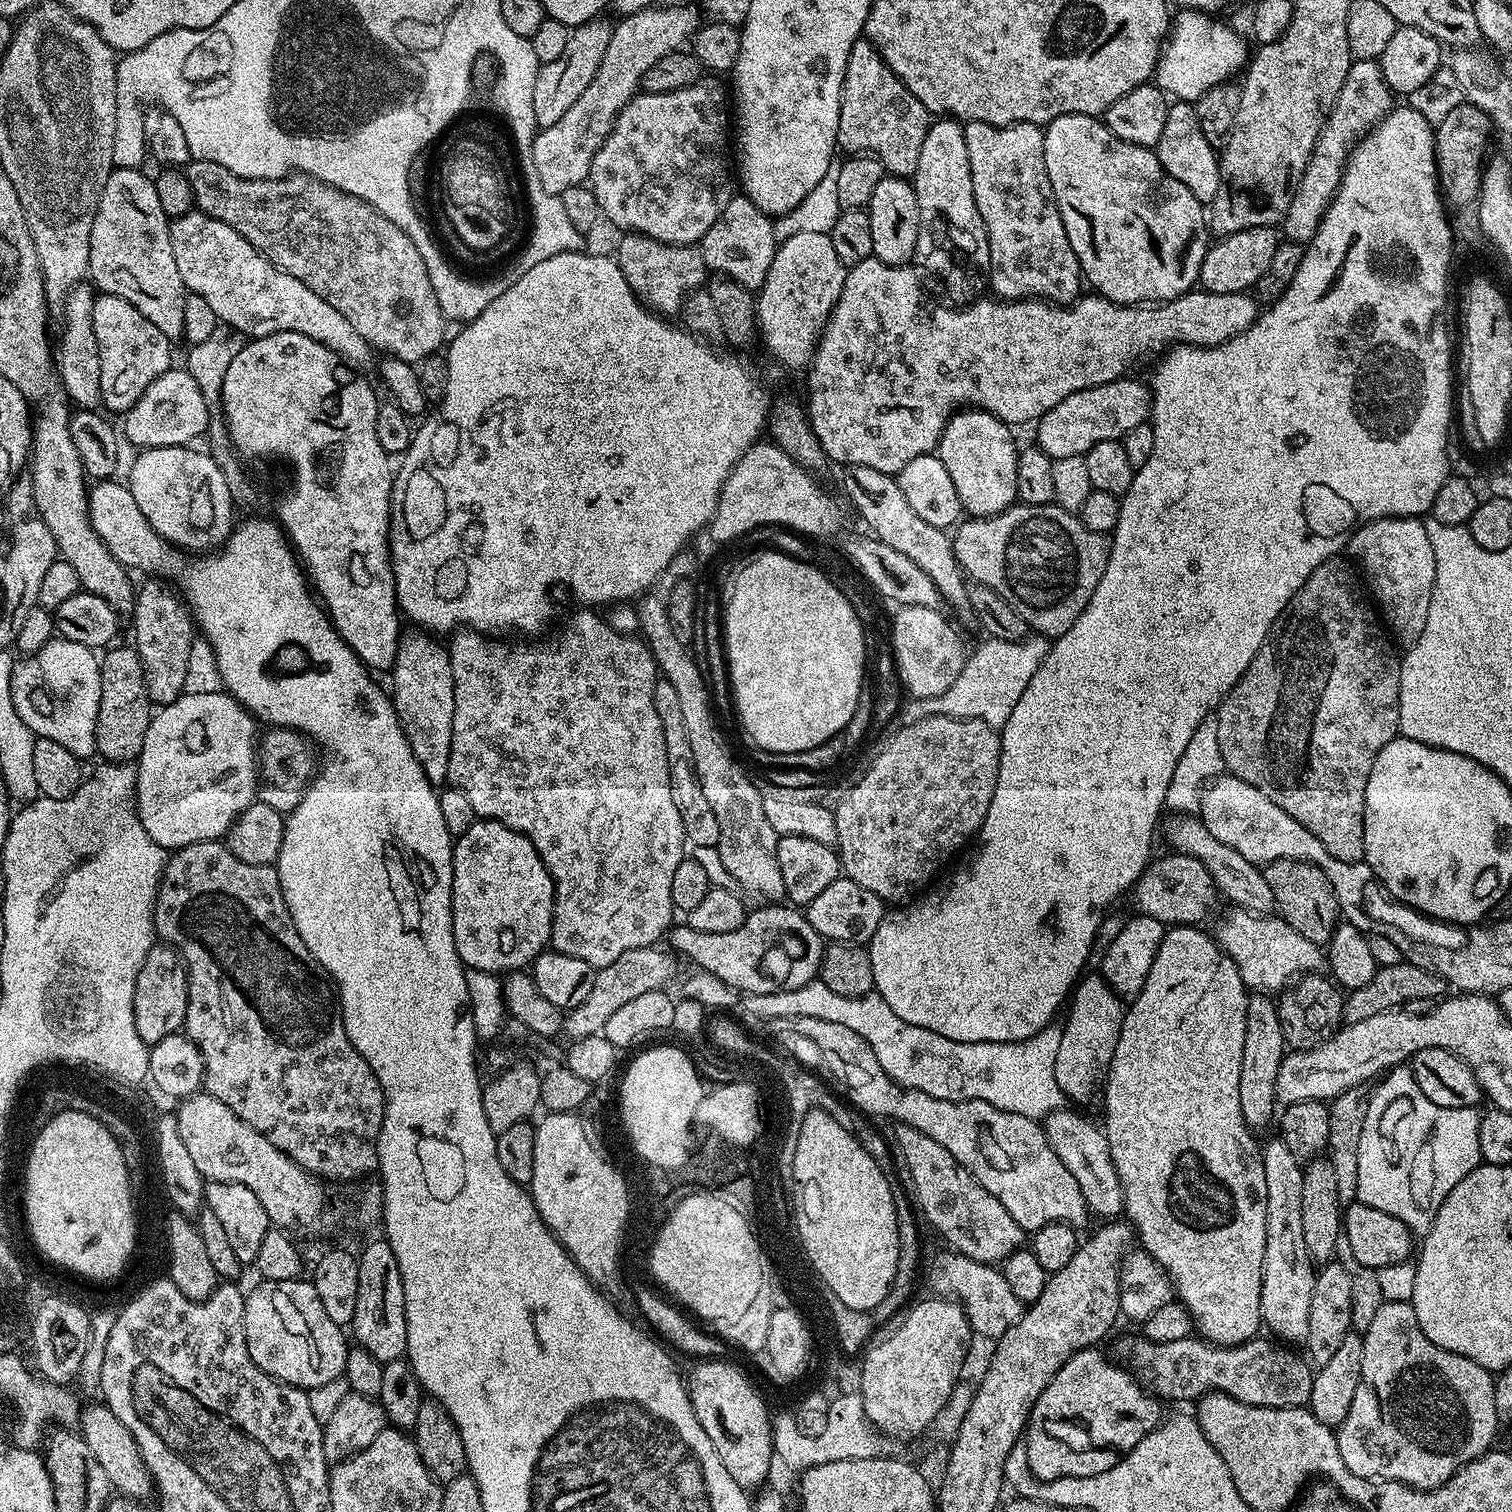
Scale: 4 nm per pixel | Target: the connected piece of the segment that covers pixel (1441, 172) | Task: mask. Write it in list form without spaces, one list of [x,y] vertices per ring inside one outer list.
[[[1462,102],[1442,122],[1435,125],[1436,171],[1442,196],[1449,205],[1464,208],[1475,205],[1480,190],[1482,165],[1485,163],[1484,151],[1488,148],[1488,135],[1493,135],[1492,119],[1475,105]]]

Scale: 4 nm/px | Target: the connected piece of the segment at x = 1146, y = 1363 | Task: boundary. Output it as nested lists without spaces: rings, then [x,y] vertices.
[[[1136,1336],[1122,1337],[1113,1346],[1111,1355],[1131,1372],[1142,1387],[1161,1401],[1195,1402],[1205,1392],[1225,1392],[1250,1406],[1303,1408],[1310,1398],[1313,1365],[1303,1355],[1295,1356],[1291,1347],[1275,1339],[1253,1338],[1244,1344],[1225,1346],[1210,1344],[1203,1338],[1156,1344]]]

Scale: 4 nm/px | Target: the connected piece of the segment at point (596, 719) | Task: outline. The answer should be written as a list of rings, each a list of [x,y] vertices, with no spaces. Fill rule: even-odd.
[[[592,610],[580,611],[584,612],[574,613],[572,621],[557,634],[556,640],[548,640],[545,644],[499,644],[496,641],[499,639],[489,638],[485,633],[478,632],[475,628],[467,626],[451,633],[450,639],[452,641],[447,641],[446,647],[448,649],[448,657],[450,658],[450,666],[452,667],[452,677],[454,678],[454,730],[450,738],[450,762],[448,763],[447,783],[453,788],[462,790],[462,794],[466,794],[466,798],[470,798],[470,806],[474,806],[477,817],[502,822],[510,830],[522,833],[532,843],[534,850],[538,850],[538,854],[542,858],[542,862],[546,866],[554,886],[551,951],[561,952],[570,958],[582,958],[589,966],[599,970],[610,966],[610,962],[614,962],[614,958],[622,958],[622,954],[626,954],[630,950],[653,947],[657,943],[656,939],[660,935],[661,939],[673,927],[674,921],[672,921],[672,916],[674,917],[674,909],[672,899],[670,898],[670,885],[674,882],[674,870],[678,870],[680,863],[686,859],[686,841],[684,839],[684,831],[682,830],[682,818],[678,814],[678,806],[674,806],[674,794],[670,786],[670,766],[666,758],[666,738],[662,738],[662,722],[658,718],[658,710],[654,710],[654,686],[658,679],[658,669],[656,667],[656,659],[652,657],[652,650],[644,643],[643,639],[637,638],[635,635],[627,632],[616,633],[608,625],[607,619],[603,615],[595,616],[592,613],[595,611]]]

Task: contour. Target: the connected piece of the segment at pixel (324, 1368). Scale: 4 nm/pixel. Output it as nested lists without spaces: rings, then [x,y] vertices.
[[[297,1278],[295,1280],[260,1280],[257,1288],[247,1293],[244,1301],[244,1329],[246,1330],[246,1346],[250,1350],[250,1358],[262,1369],[266,1375],[272,1376],[276,1380],[281,1380],[284,1384],[293,1384],[296,1388],[309,1390],[330,1383],[331,1380],[341,1379],[345,1375],[344,1367],[348,1357],[349,1341],[344,1341],[341,1325],[330,1322],[326,1309],[322,1307],[322,1298],[318,1298],[318,1290],[311,1279]]]

